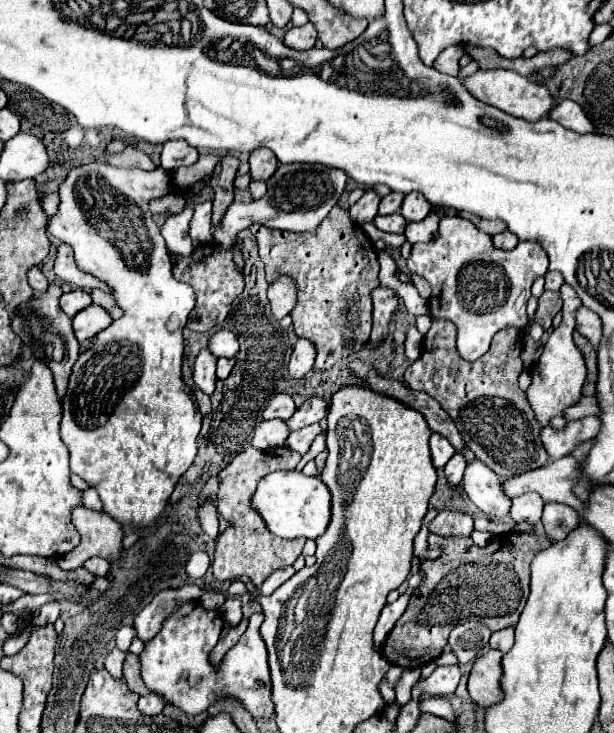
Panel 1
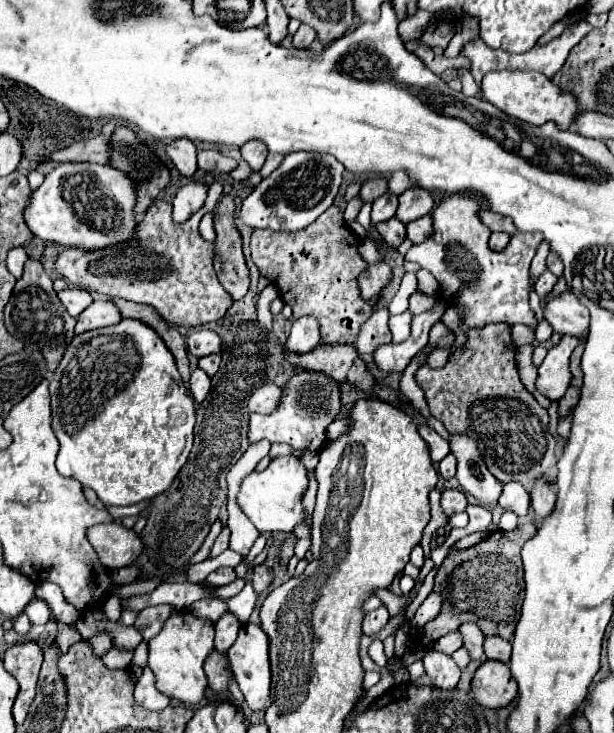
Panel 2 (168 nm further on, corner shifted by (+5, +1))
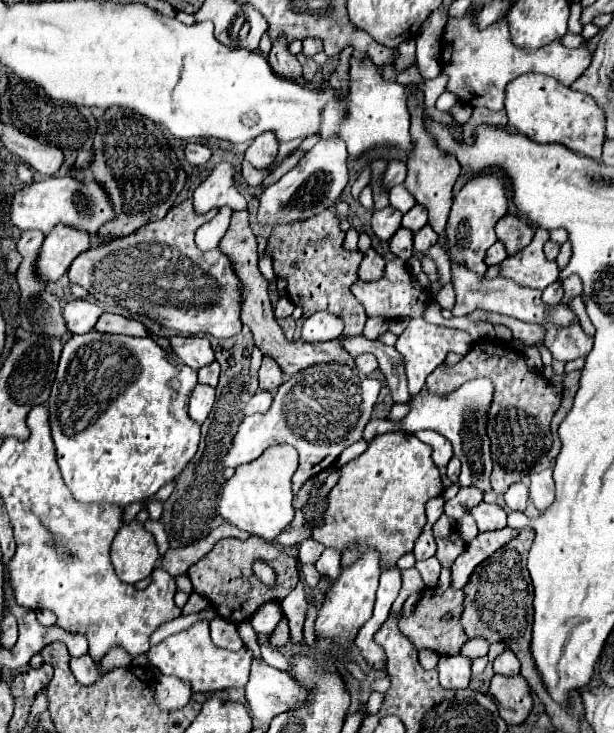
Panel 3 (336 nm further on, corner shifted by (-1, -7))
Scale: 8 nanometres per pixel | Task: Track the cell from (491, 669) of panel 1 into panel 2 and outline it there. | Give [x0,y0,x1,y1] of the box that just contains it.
[472,659,518,709]

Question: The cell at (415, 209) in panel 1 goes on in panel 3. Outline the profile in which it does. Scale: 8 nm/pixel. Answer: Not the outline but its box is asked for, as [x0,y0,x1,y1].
[402,205,428,233]

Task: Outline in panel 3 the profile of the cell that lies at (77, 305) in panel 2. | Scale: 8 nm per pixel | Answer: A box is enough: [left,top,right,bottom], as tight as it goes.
[62,299,102,333]

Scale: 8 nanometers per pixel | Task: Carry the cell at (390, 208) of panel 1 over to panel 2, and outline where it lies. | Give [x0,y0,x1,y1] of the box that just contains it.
[372,193,398,223]

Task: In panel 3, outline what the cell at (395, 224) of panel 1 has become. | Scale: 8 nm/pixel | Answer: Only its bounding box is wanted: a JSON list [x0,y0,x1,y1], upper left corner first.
[389,229,414,261]

